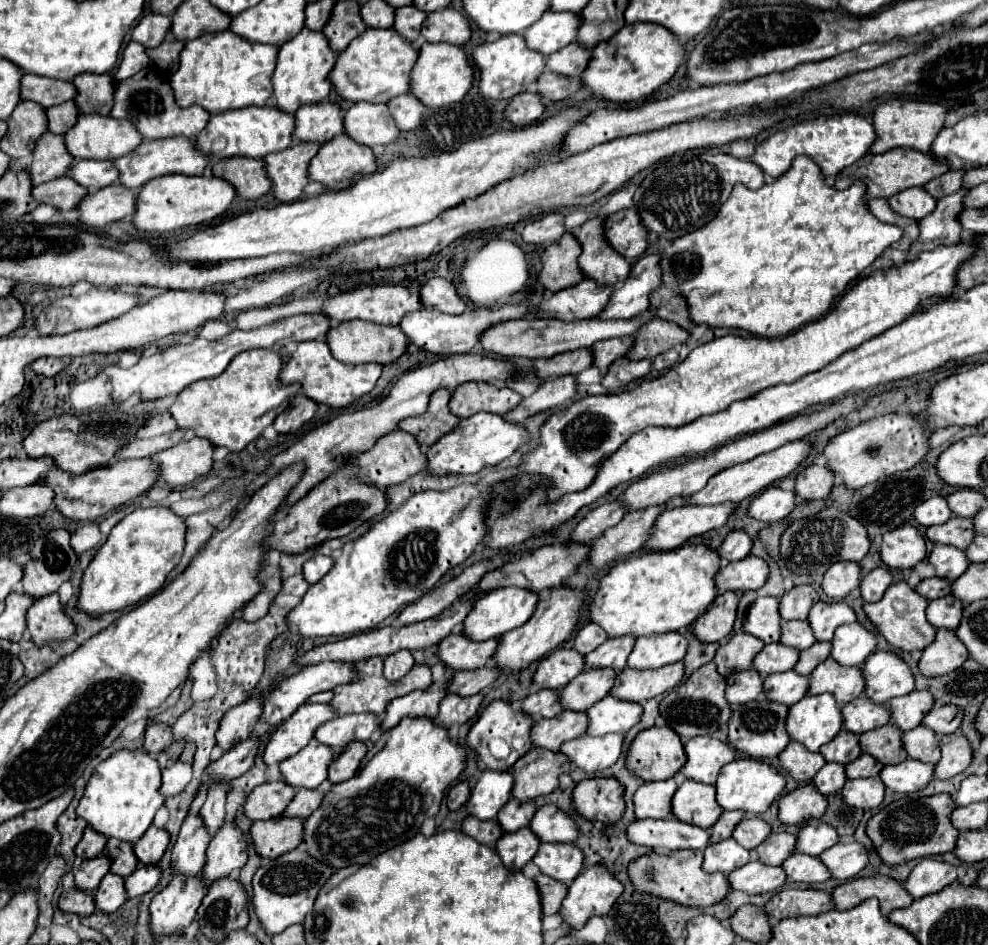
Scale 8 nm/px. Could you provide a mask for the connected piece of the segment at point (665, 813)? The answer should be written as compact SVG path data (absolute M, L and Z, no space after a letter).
M673 778L661 782L645 782L633 796L637 819L665 819L672 816L671 800L677 790L677 782Z

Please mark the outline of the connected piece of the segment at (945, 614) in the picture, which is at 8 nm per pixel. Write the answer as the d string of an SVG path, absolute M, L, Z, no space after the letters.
M955 596L937 598L927 606L927 620L935 628L955 630L961 622L961 616L963 616L963 602L957 600Z

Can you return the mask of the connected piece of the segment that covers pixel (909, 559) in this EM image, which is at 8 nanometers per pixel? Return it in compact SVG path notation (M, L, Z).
M911 524L899 526L887 532L887 536L883 536L883 544L879 552L881 552L881 560L893 570L913 568L927 558L925 536L921 534L919 528Z

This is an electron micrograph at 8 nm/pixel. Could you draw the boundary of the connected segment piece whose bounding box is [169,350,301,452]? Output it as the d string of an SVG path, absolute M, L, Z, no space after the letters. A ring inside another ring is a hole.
M247 350L235 356L219 378L199 380L185 388L169 408L177 420L177 428L193 430L197 438L211 440L213 446L225 446L231 452L241 452L249 442L257 440L261 430L270 426L286 406L299 394L299 386L283 386L279 382L281 358L273 350Z

